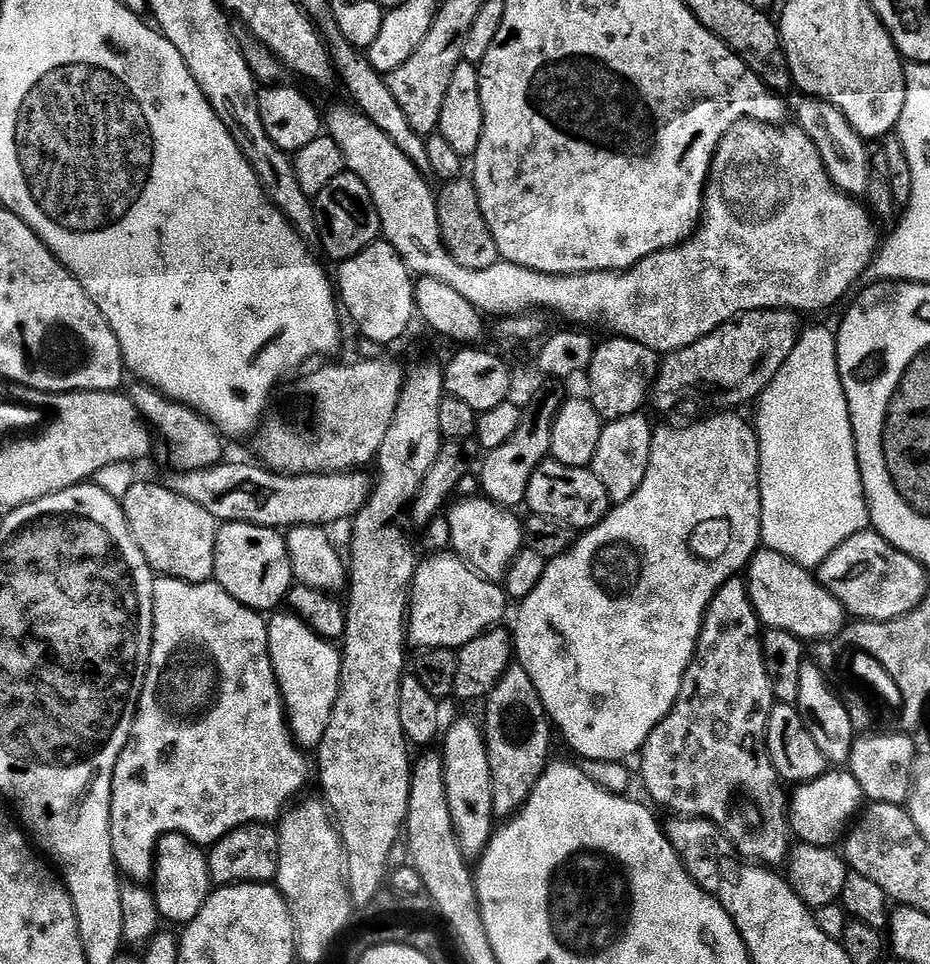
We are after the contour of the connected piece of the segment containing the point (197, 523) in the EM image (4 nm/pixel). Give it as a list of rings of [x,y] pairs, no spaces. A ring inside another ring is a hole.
[[[140,478],[130,486],[128,492],[123,493],[122,503],[130,530],[142,554],[146,554],[153,573],[160,576],[173,576],[191,584],[206,584],[215,577],[218,522],[198,502],[191,501],[190,498],[170,490],[163,483],[151,484],[150,481]]]

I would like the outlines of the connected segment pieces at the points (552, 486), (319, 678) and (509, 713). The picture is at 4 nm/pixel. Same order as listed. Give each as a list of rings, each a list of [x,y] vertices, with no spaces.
[[[547,459],[530,478],[526,508],[540,518],[568,524],[574,530],[587,530],[602,523],[610,511],[610,497],[591,467],[570,466],[562,460]]]
[[[284,611],[276,614],[281,616],[273,615],[268,626],[268,648],[272,652],[272,665],[280,680],[284,706],[295,739],[304,746],[319,745],[323,741],[324,731],[330,726],[332,711],[340,696],[342,652],[333,641],[316,633],[307,621],[301,620],[291,611]]]
[[[513,666],[500,679],[487,699],[488,724],[486,739],[488,757],[492,766],[494,786],[494,817],[512,818],[527,804],[550,763],[554,725],[548,707],[542,702],[538,686],[522,666]]]

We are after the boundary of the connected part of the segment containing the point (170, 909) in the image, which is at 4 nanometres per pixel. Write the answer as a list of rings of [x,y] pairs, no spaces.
[[[180,832],[163,836],[154,853],[154,893],[161,917],[165,921],[173,920],[179,926],[187,926],[200,913],[213,891],[205,849]]]

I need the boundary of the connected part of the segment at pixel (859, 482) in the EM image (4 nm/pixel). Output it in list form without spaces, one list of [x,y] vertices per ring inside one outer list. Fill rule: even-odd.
[[[805,327],[800,333],[800,340],[794,346],[790,358],[774,374],[774,382],[766,386],[766,390],[760,396],[756,408],[756,420],[754,427],[756,437],[760,439],[760,501],[762,502],[762,514],[760,515],[760,535],[765,548],[773,548],[778,554],[790,558],[812,570],[825,560],[826,557],[842,542],[846,542],[854,534],[865,531],[869,527],[868,498],[864,494],[864,479],[860,476],[860,459],[856,456],[856,435],[852,429],[852,414],[848,405],[847,394],[844,392],[844,382],[840,374],[839,354],[832,356],[832,340],[837,336],[833,329]]]

